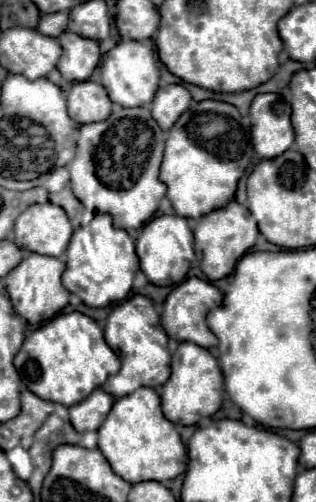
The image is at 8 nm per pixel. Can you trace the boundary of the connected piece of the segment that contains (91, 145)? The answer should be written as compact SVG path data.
M116 104L106 120L82 124L76 156L68 164L74 196L90 212L110 214L114 226L124 230L142 228L166 194L166 186L158 178L164 140L166 134L148 108L122 108Z

